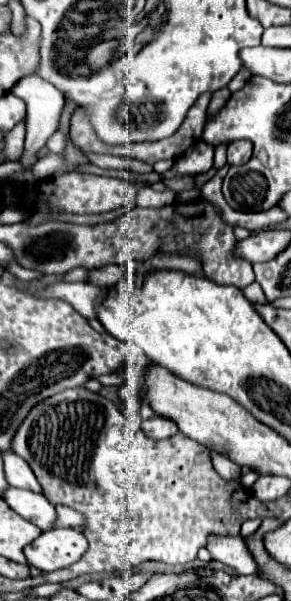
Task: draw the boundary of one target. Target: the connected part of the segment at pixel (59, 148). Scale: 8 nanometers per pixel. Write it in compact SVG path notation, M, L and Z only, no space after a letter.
M58 129L46 143L47 149L51 153L62 153L66 146L66 137L60 129Z

